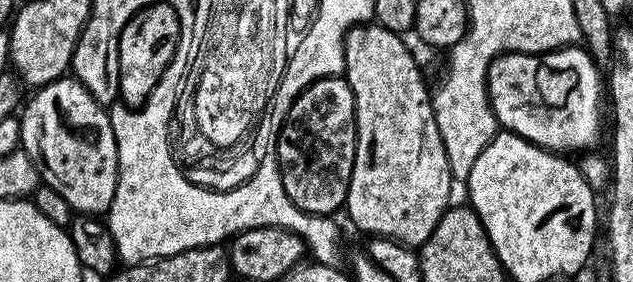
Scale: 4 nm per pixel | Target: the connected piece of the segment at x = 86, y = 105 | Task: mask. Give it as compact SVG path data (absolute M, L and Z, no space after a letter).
M63 77L52 81L48 85L37 88L33 92L34 95L25 100L24 106L20 111L20 118L22 124L20 125L20 137L22 138L20 147L28 153L28 157L40 168L40 179L43 184L52 189L56 189L56 193L60 193L60 197L64 197L64 201L68 201L68 205L75 212L81 213L83 215L89 215L91 217L98 217L104 213L110 211L110 206L112 205L112 197L116 193L116 181L118 180L118 150L116 149L116 137L112 133L112 125L110 124L110 112L104 106L101 107L97 103L95 92L90 91L85 83L79 83L77 78L74 77Z

